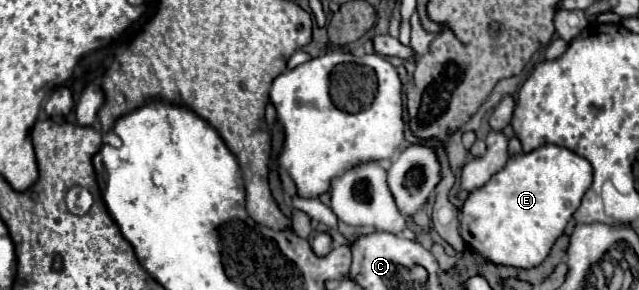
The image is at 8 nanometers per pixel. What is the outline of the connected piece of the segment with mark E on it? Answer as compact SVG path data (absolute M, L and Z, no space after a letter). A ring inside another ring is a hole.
M555 144L539 146L529 154L511 156L507 166L501 172L497 172L489 180L489 184L467 196L461 208L463 214L461 214L459 234L469 248L480 253L491 264L535 268L547 258L551 246L563 234L583 194L591 186L591 180L593 180L591 164L583 156Z

